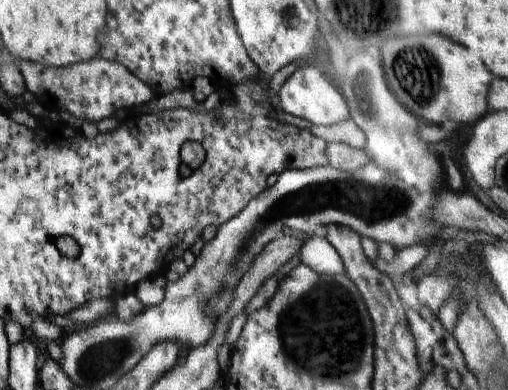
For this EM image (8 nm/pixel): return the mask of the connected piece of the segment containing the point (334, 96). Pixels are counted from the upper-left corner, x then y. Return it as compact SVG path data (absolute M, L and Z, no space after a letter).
M305 65L295 70L280 88L278 98L282 111L288 112L290 116L308 120L313 125L334 126L350 118L344 96L330 84L327 78L324 78L322 70L317 66Z

